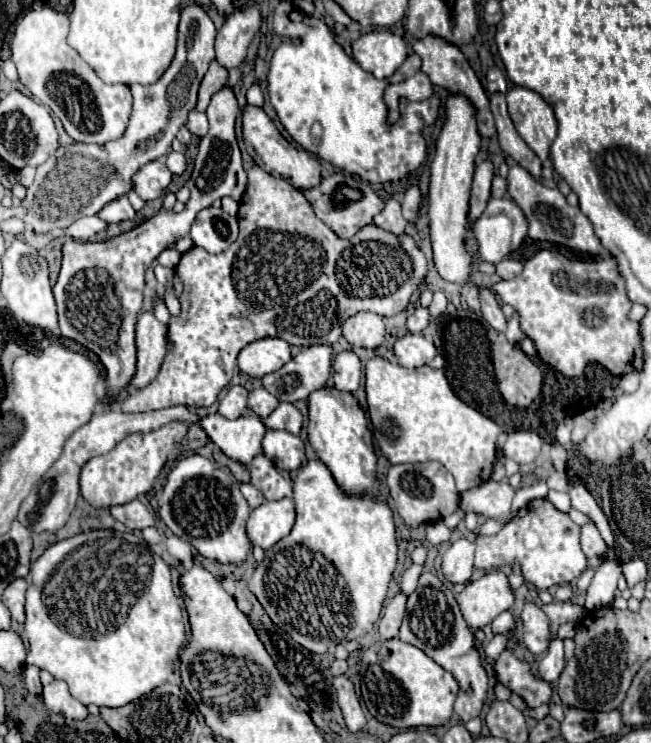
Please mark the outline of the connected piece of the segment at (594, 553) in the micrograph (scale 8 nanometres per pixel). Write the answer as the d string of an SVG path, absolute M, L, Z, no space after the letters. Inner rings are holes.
M584 525L582 527L582 551L588 559L596 559L596 557L604 557L604 553L608 551L604 539L600 537L596 525Z

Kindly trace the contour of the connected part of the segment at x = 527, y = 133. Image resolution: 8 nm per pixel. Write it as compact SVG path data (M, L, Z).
M514 87L506 95L508 113L518 135L540 157L550 157L550 145L556 139L556 117L552 107L534 91Z

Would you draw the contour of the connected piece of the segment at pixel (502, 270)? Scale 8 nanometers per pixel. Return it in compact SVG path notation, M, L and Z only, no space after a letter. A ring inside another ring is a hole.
M504 259L496 265L496 273L500 279L514 279L516 275L520 275L520 271L522 271L522 263L514 259Z

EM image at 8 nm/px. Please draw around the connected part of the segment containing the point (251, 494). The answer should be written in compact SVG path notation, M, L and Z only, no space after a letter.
M242 483L240 485L240 491L246 497L246 501L250 503L250 507L258 507L264 501L264 495L252 483Z

